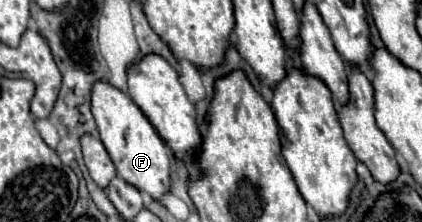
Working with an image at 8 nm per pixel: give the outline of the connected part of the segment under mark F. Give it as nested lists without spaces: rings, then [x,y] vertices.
[[[108,81],[92,83],[92,99],[90,109],[94,121],[98,125],[100,139],[116,165],[118,177],[126,183],[150,193],[154,199],[164,195],[170,189],[170,155],[166,151],[166,143],[152,127],[142,109],[120,89],[110,85]]]

